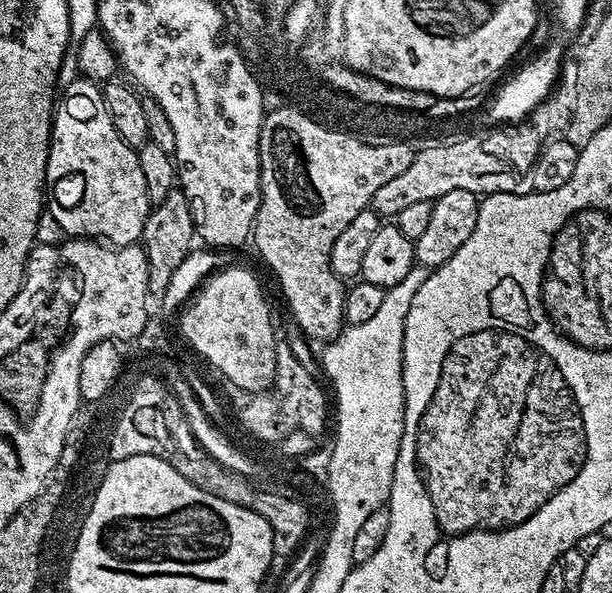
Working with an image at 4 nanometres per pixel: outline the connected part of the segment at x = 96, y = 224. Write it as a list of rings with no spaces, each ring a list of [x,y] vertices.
[[[77,79],[67,86],[66,97],[57,101],[52,113],[50,153],[46,167],[48,216],[70,238],[93,238],[111,246],[138,244],[152,205],[148,198],[148,186],[144,182],[144,170],[140,170],[137,151],[129,148],[124,138],[120,138],[106,109],[102,88],[93,80]]]

